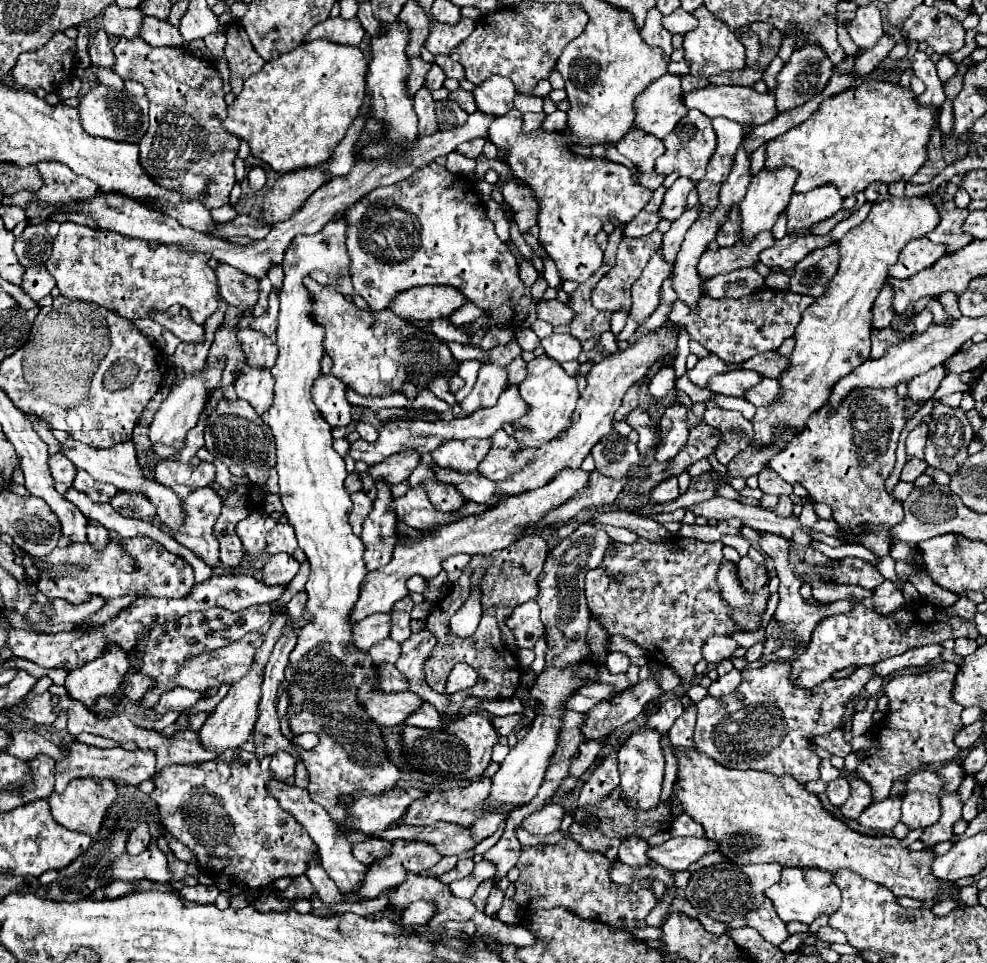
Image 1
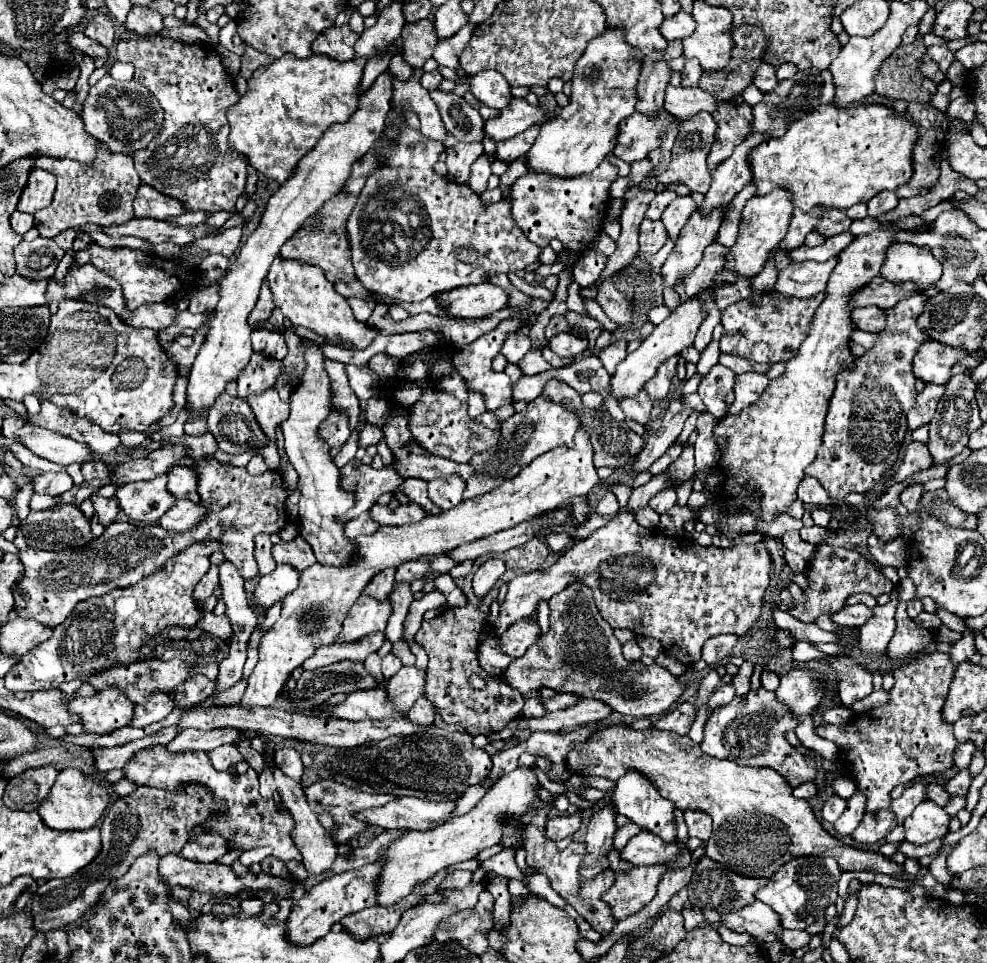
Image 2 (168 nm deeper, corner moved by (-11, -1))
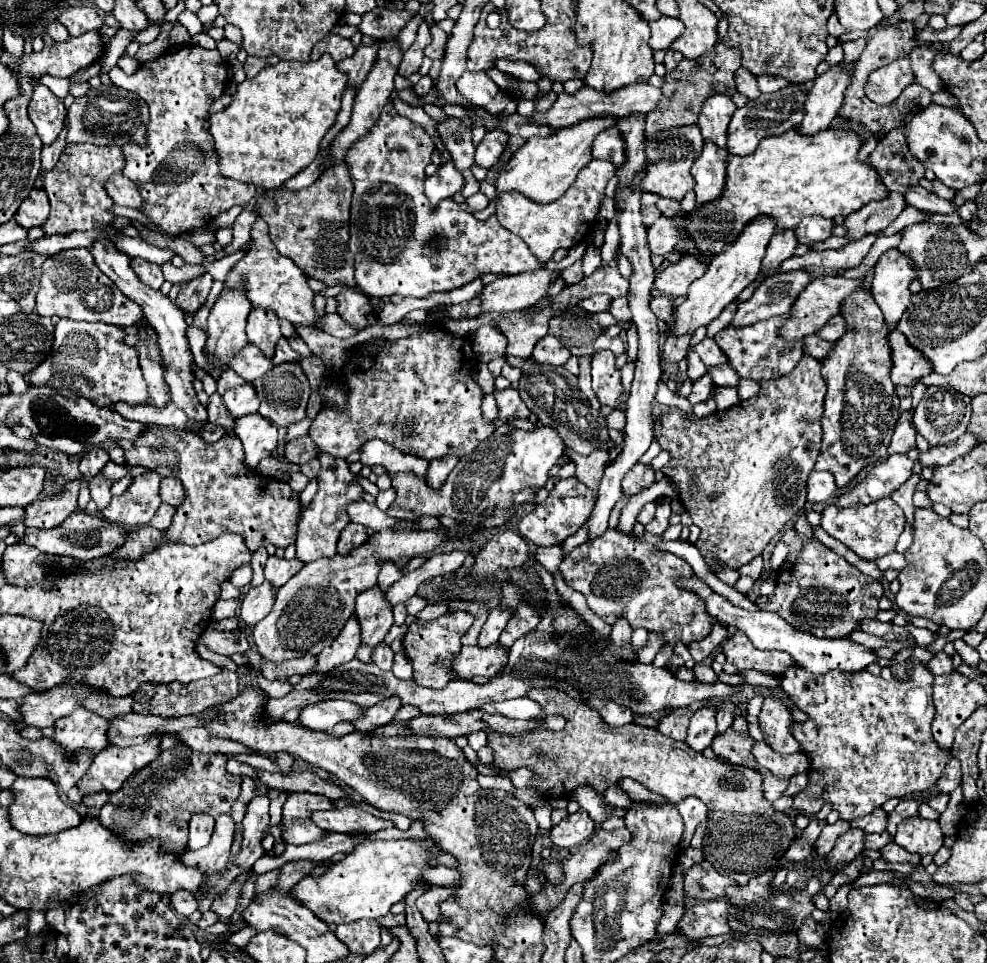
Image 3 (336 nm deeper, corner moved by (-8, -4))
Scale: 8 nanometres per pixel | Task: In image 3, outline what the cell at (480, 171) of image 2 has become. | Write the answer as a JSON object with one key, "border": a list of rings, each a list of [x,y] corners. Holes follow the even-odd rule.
{"border":[[[495,128],[495,130],[487,132],[485,138],[481,140],[481,144],[477,146],[475,162],[483,168],[491,168],[499,160],[499,156],[503,154],[507,142],[509,142],[509,134],[505,130]]]}

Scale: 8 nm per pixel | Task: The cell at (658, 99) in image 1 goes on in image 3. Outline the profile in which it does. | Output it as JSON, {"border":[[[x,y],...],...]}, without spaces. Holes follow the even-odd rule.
{"border":[[[611,126],[611,128],[603,130],[601,134],[597,134],[593,140],[591,152],[593,152],[593,158],[609,160],[615,166],[621,166],[625,160],[625,142],[619,134],[619,128]]]}

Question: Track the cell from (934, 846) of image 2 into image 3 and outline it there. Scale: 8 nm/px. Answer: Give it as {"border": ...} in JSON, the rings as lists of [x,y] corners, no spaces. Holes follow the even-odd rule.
{"border":[[[893,842],[887,844],[887,846],[883,846],[879,850],[879,854],[881,854],[881,858],[885,862],[909,862],[909,864],[917,864],[921,860],[919,856],[909,856],[909,852],[897,848],[897,844],[893,844]]]}

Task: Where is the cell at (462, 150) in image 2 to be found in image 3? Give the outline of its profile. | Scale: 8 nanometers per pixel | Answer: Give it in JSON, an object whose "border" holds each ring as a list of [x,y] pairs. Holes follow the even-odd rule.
{"border":[[[449,162],[441,166],[431,178],[425,180],[425,194],[433,204],[433,208],[437,208],[441,200],[455,196],[461,190],[461,186],[463,186],[463,176],[459,170],[455,170],[453,162]]]}

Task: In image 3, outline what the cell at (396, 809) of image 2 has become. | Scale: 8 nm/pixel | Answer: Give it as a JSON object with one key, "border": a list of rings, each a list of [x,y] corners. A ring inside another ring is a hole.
{"border":[[[353,806],[349,808],[331,808],[331,810],[321,810],[311,814],[313,824],[327,832],[353,832],[353,830],[367,830],[367,832],[377,832],[383,828],[391,828],[391,822],[385,822],[369,812],[357,810]]]}

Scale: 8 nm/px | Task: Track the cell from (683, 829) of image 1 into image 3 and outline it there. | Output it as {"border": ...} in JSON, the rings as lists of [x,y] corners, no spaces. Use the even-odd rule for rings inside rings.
{"border":[[[689,796],[689,798],[685,798],[677,804],[677,810],[679,810],[679,814],[683,818],[683,824],[685,824],[685,832],[683,832],[683,840],[681,840],[681,848],[685,850],[685,848],[689,848],[689,842],[693,838],[693,832],[695,832],[697,824],[705,818],[707,806],[701,800]]]}

